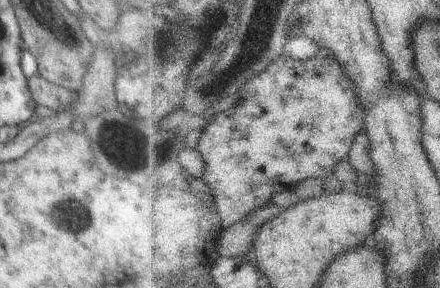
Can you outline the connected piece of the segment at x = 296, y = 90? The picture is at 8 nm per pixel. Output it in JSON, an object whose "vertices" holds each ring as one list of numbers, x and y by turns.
{"vertices":[[321,47,320,52,310,60,298,60,294,56,284,53,280,58,277,58,262,74,256,75,252,80,249,80,240,92,239,95,244,98,240,100,240,104,234,108,234,114,230,112,226,118,222,116,220,120,213,122,207,126,203,139,200,142,198,150,205,156,208,163,208,169,203,176,205,182,212,188,215,208,222,213,225,220,225,230,228,230,232,225,249,217,252,213,260,209,264,209,276,195,292,191,300,191,301,182,308,178,327,178,329,175,336,174,337,166,342,161,348,161,351,158,351,152,355,148,358,138,362,134,367,134,369,126,367,125,367,110,362,106,357,84,347,74,347,66,338,58,338,55,332,49]]}

